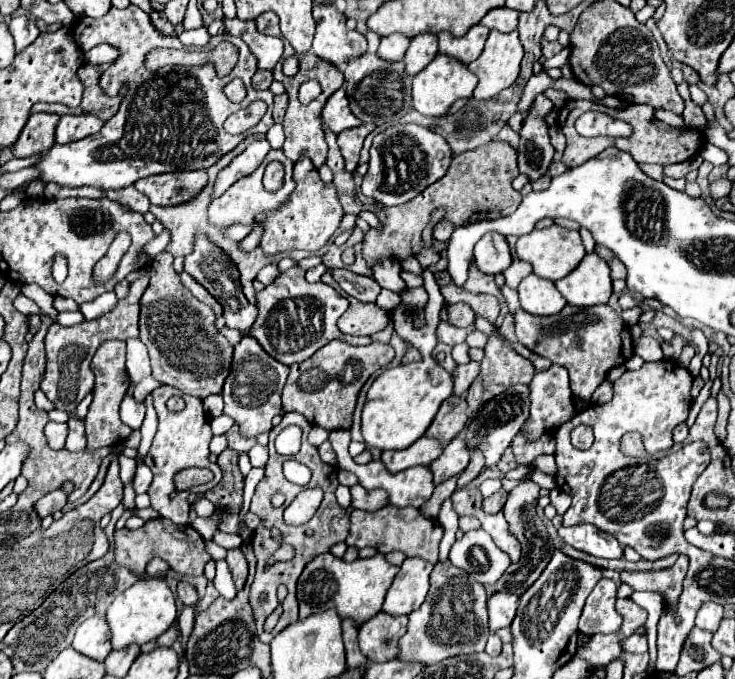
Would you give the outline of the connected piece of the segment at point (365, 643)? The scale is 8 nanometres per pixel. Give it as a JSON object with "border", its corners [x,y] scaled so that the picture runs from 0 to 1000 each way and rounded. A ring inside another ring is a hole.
{"border":[[[510,904],[488,925],[491,960],[505,975],[529,975],[543,963],[543,943],[554,931],[554,907]]]}

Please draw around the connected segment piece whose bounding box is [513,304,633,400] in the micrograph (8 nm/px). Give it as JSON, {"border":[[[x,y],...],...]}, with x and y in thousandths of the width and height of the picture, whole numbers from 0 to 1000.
{"border":[[[774,448],[755,465],[725,465],[714,457],[703,457],[698,462],[701,492],[703,501],[731,524],[747,527],[752,536],[771,542],[780,580],[790,589],[804,589],[804,580],[823,560],[826,548],[837,539],[850,536],[861,524],[861,501],[856,480],[831,451],[818,448],[799,454],[799,462],[807,468],[804,474],[790,471],[785,465],[788,459],[790,454]]]}

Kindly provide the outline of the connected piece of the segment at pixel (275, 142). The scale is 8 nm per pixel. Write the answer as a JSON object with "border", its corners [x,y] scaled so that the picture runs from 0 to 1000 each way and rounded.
{"border":[[[374,181],[362,196],[362,205],[366,208],[370,219],[382,219],[388,208],[385,186]]]}

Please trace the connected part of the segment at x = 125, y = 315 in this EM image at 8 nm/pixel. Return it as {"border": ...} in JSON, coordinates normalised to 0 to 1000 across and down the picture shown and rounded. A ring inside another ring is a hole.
{"border":[[[192,406],[176,418],[176,433],[156,448],[154,457],[140,462],[137,468],[129,468],[124,474],[110,474],[97,483],[69,483],[61,498],[61,515],[64,515],[64,545],[61,557],[56,563],[56,571],[61,583],[75,595],[78,604],[91,604],[97,610],[91,622],[94,638],[88,651],[88,660],[97,666],[116,663],[118,647],[114,622],[106,619],[98,608],[105,595],[127,574],[127,551],[124,551],[124,527],[129,515],[146,504],[146,501],[173,501],[189,495],[189,439],[195,436],[195,427],[203,418],[203,406]]]}

